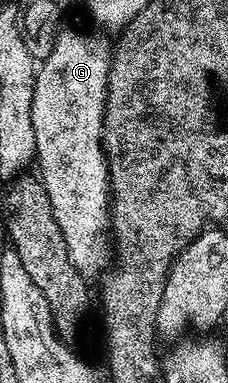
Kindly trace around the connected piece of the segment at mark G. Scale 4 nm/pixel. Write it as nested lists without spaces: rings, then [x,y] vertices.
[[[60,28],[55,37],[55,46],[50,55],[38,66],[33,87],[33,135],[37,139],[35,155],[37,158],[38,176],[41,178],[45,191],[49,195],[49,203],[53,207],[53,219],[57,219],[57,227],[61,227],[61,235],[65,235],[65,247],[69,247],[69,259],[73,259],[73,267],[86,279],[93,279],[103,268],[106,270],[113,261],[113,245],[109,240],[109,206],[111,199],[111,179],[107,172],[107,155],[103,151],[103,116],[107,102],[107,80],[111,70],[111,53],[109,45],[103,41],[94,41],[87,33],[78,33],[75,29]]]

